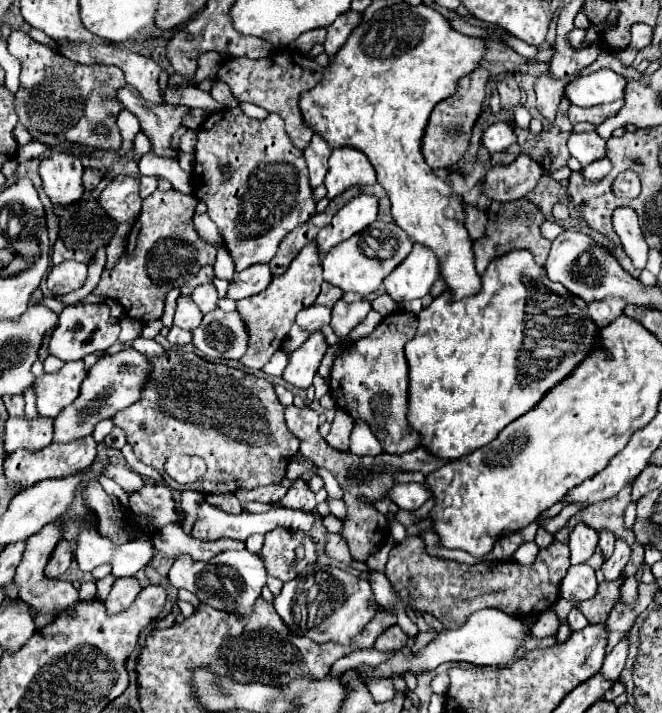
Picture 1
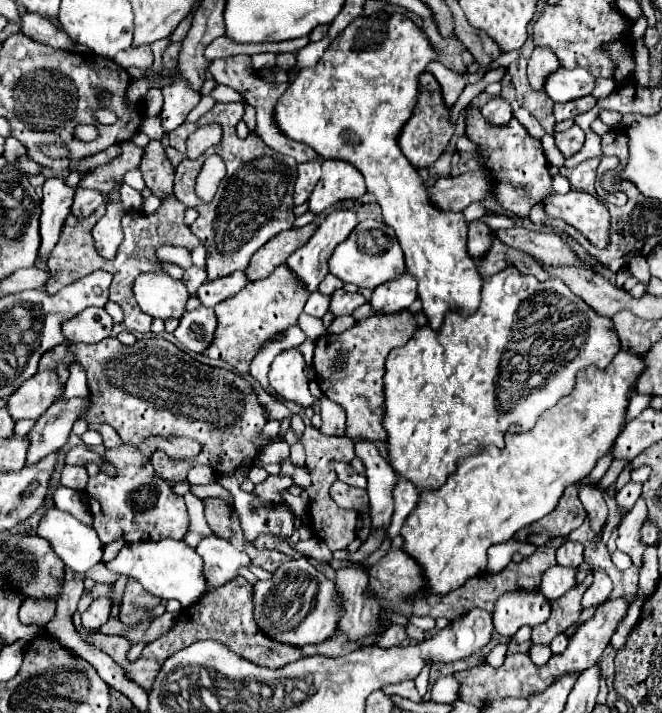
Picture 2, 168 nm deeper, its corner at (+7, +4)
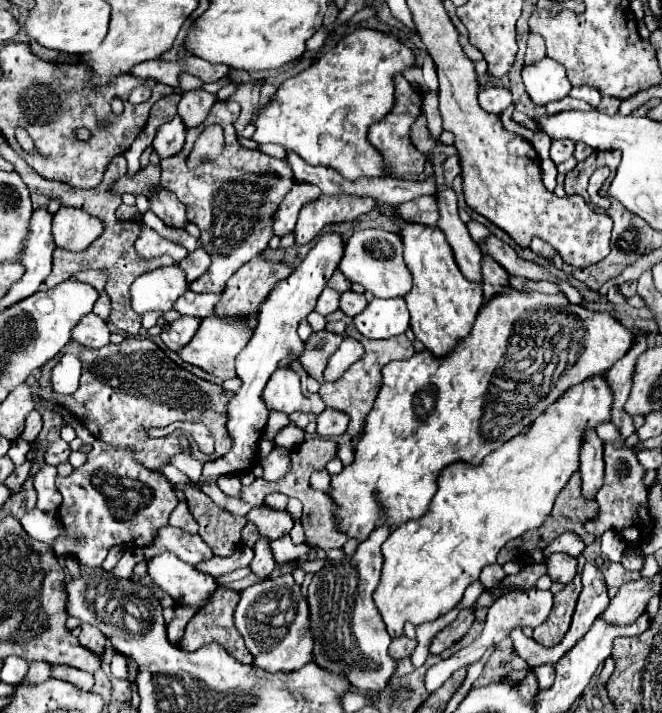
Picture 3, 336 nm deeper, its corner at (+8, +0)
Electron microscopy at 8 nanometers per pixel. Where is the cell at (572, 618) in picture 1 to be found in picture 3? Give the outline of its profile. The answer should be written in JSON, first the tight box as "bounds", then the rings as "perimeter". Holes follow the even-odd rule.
{"bounds":[534,664,554,690],"perimeter":[[[542,664],[542,666],[536,666],[534,672],[536,672],[536,676],[538,676],[540,690],[542,690],[544,686],[552,686],[552,682],[554,682],[554,666]]]}

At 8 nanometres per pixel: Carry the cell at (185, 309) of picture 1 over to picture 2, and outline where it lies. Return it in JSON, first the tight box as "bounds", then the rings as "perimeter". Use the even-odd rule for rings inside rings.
{"bounds":[133,272,189,318],"perimeter":[[[145,272],[133,284],[133,294],[139,308],[153,318],[181,318],[189,292],[183,280],[175,280],[165,272]]]}

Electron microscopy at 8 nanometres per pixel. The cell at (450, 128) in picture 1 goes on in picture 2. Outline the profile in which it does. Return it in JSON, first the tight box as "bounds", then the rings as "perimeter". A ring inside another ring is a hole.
{"bounds":[397,72,453,168],"perimeter":[[[425,72],[421,74],[421,98],[417,98],[417,106],[413,108],[413,114],[409,118],[409,122],[405,122],[401,134],[397,136],[401,152],[405,154],[405,158],[415,166],[415,168],[429,168],[447,148],[451,136],[453,136],[453,124],[449,124],[447,120],[447,106],[441,98],[441,88],[437,84],[437,80]]]}

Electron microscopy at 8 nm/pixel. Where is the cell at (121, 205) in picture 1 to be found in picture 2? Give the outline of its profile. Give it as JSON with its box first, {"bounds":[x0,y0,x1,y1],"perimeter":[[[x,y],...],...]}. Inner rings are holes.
{"bounds":[71,188,105,220],"perimeter":[[[77,188],[77,194],[73,196],[73,206],[71,206],[71,214],[77,218],[77,220],[83,220],[87,216],[93,214],[93,210],[103,204],[105,198],[103,194],[97,194],[97,192],[91,192],[87,188]]]}

